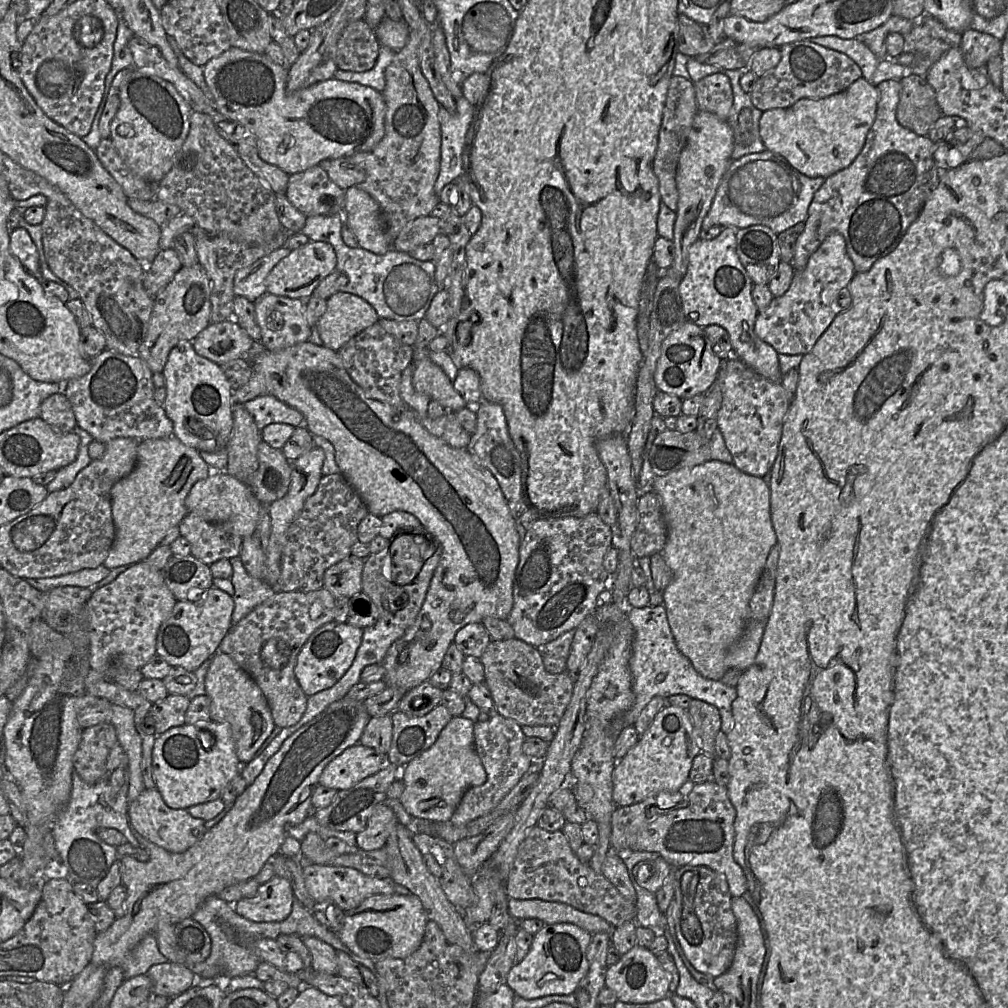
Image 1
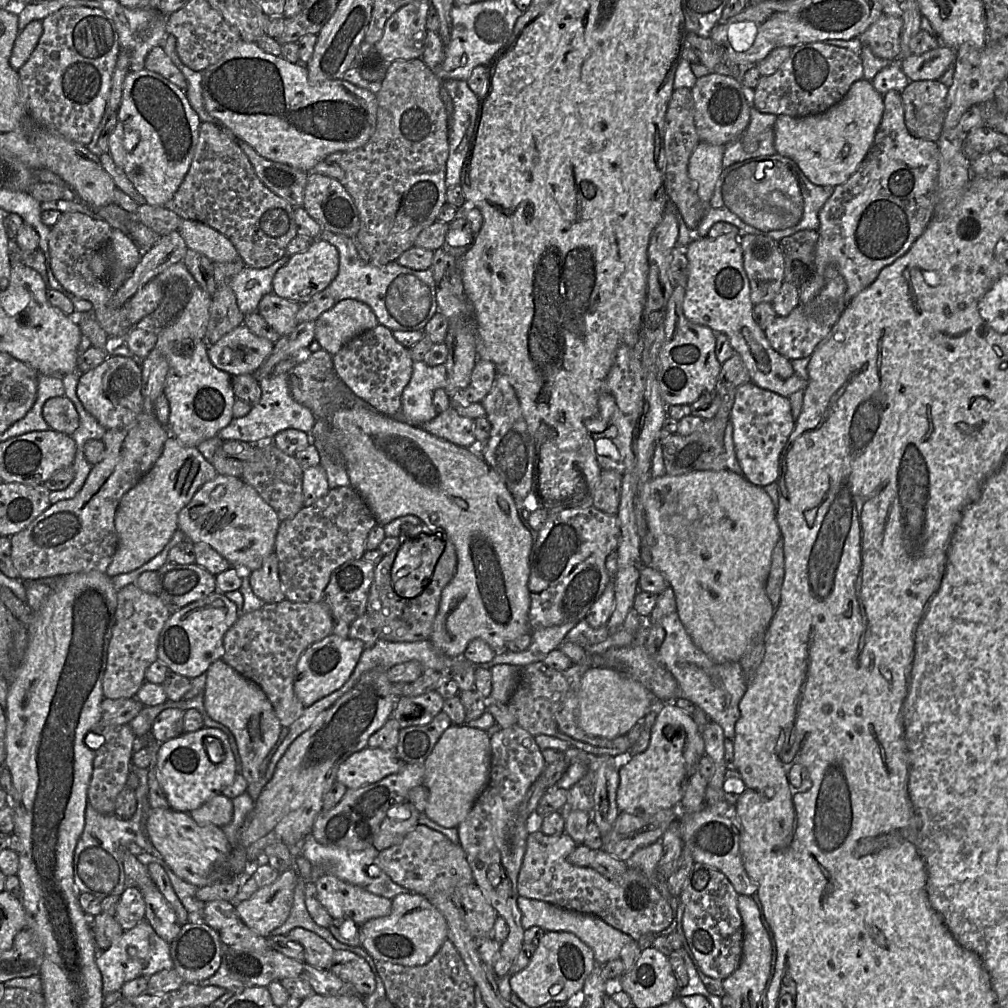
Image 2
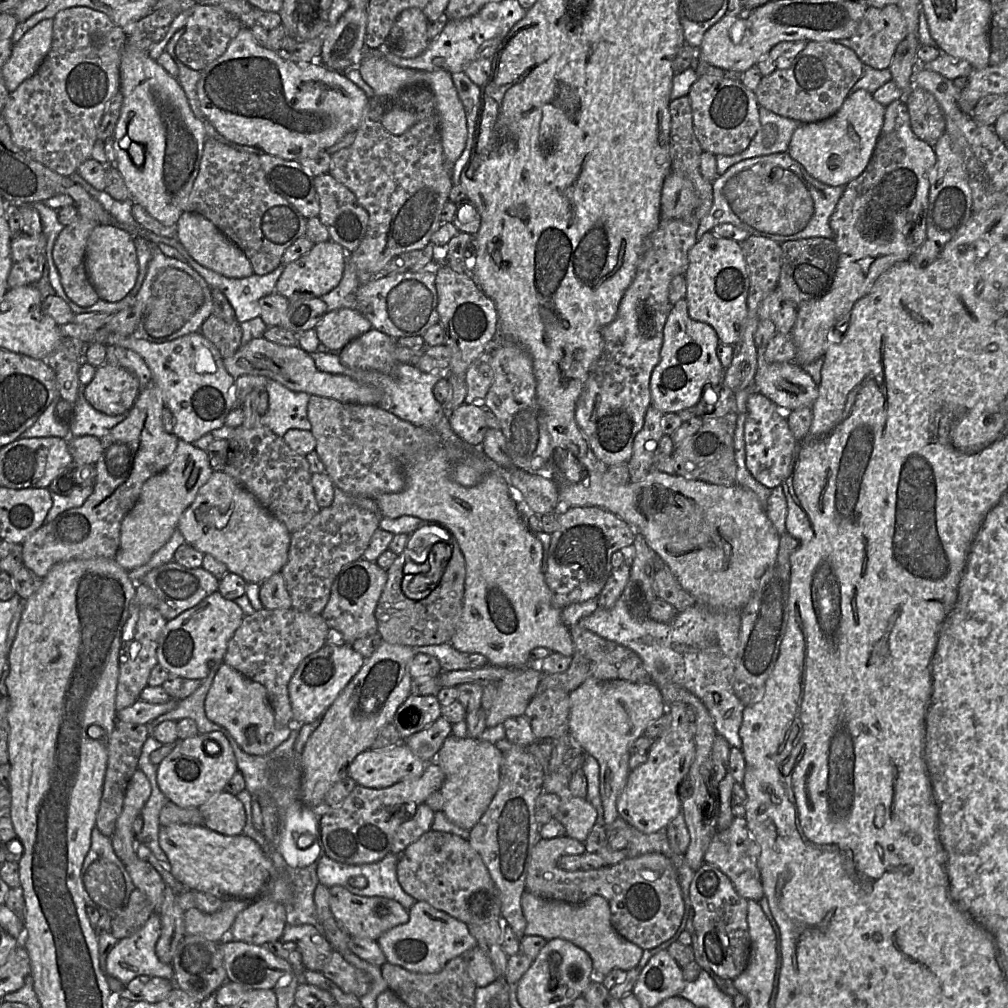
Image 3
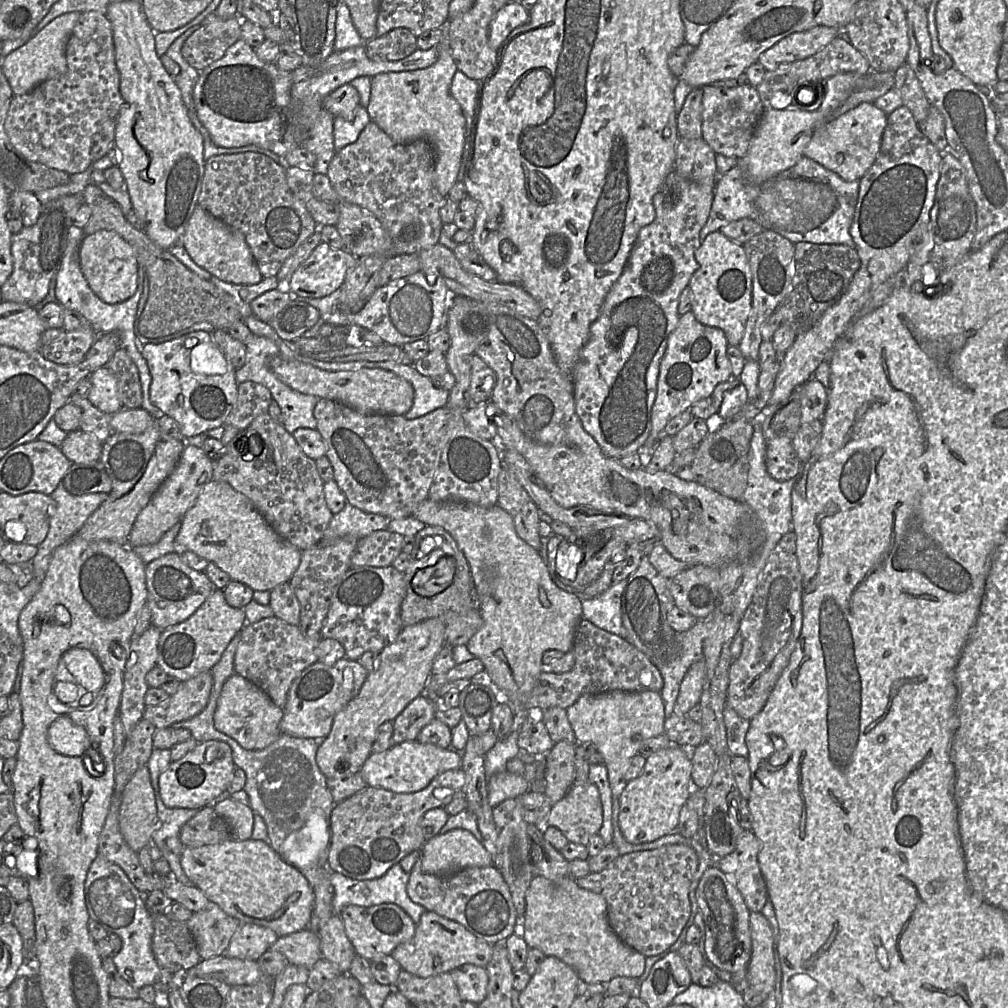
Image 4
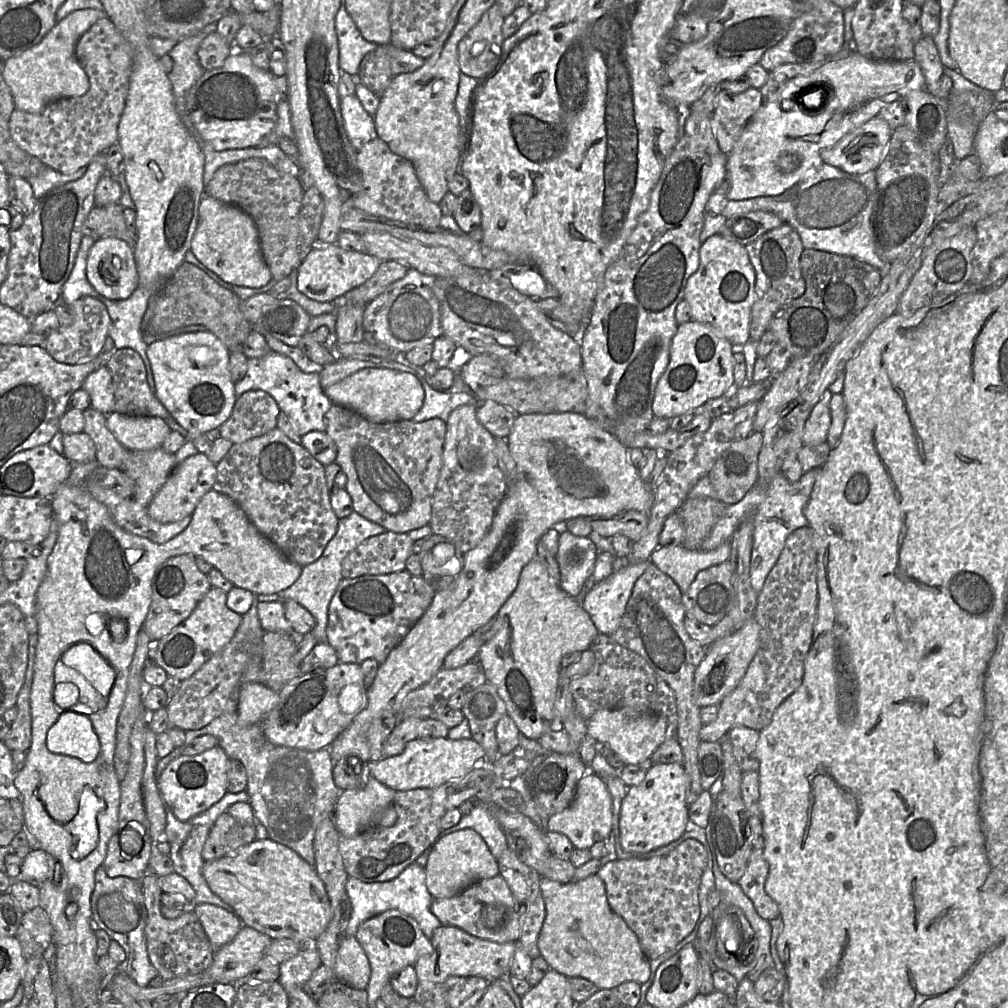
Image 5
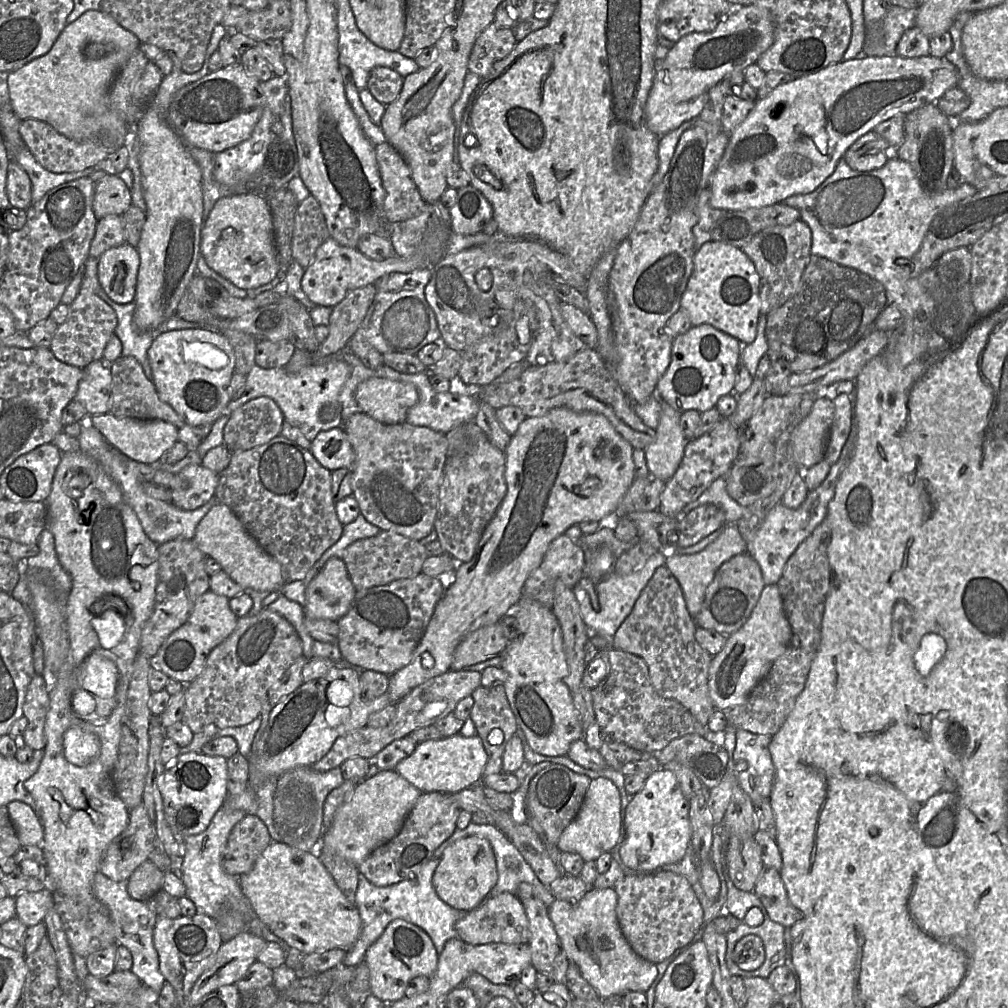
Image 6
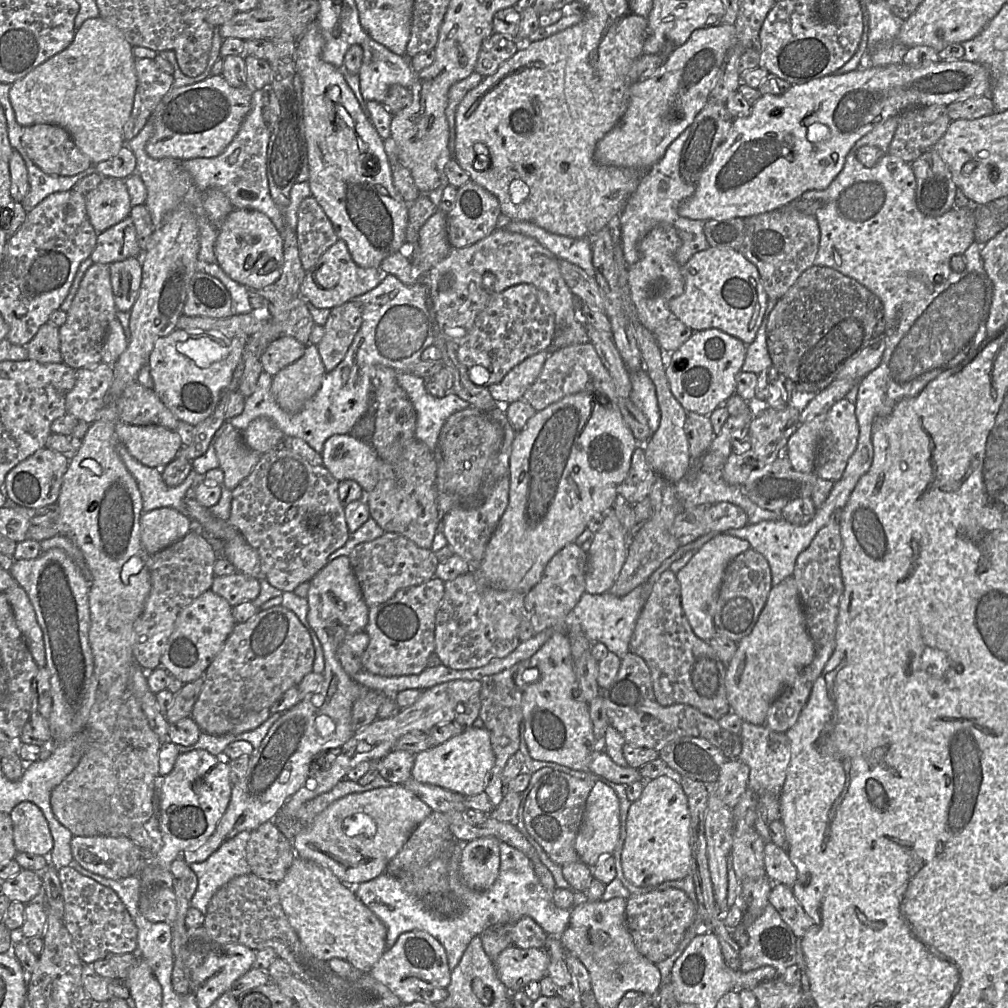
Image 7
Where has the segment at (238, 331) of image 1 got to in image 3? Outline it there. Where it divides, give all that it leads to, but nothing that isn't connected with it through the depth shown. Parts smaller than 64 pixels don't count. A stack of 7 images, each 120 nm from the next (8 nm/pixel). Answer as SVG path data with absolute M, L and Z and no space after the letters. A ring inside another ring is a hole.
M264 337L242 344L233 356L223 358L223 363L234 379L242 375L266 376L292 391L332 398L343 403L378 406L381 401L381 390L373 385L361 384L348 376L322 372L317 369L310 354L301 347L279 345Z

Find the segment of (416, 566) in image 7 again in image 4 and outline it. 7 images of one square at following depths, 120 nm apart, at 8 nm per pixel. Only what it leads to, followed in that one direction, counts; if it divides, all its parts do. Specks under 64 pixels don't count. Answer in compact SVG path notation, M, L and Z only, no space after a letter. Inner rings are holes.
M381 530L357 542L351 557L351 567L388 567L402 552L404 536Z

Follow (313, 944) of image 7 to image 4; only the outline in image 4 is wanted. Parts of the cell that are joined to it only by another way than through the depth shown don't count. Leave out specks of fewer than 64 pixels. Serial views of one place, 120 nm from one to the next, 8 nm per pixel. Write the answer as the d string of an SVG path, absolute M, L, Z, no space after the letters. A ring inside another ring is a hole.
M237 840L201 847L184 847L181 866L191 880L208 898L225 913L242 924L253 923L273 930L278 937L286 936L309 927L315 903L314 888L298 868L288 863L267 841Z

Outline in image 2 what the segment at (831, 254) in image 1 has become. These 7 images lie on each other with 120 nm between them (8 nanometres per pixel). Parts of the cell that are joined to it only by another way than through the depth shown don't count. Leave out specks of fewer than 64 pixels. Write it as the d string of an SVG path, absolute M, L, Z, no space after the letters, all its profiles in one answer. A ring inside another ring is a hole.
M827 265L825 284L818 295L806 305L798 305L787 316L776 316L765 329L772 348L789 361L810 357L820 342L829 334L845 308L847 284L834 265Z

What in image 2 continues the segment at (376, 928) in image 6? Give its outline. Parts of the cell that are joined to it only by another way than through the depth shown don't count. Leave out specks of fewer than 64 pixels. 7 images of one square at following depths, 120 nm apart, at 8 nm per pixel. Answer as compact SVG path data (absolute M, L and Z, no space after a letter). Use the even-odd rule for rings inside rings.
M312 832L307 834L297 844L300 847L301 855L306 857L306 859L311 862L312 866L322 866L323 868L326 868L326 873L330 873L345 882L359 886L373 894L392 900L399 894L408 894L411 892L407 888L394 882L387 874L383 873L382 870L377 877L372 877L368 874L368 867L374 864L375 858L380 852L373 845L359 851L338 846L326 846L319 843Z

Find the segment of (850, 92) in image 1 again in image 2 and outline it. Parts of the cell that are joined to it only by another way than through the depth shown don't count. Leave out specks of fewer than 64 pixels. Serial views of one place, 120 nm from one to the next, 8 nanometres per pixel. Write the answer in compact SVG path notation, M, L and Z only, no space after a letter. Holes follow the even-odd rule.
M861 79L856 81L852 84L847 94L834 106L829 108L827 111L812 115L812 116L806 116L806 117L792 117L788 115L778 115L775 125L774 125L774 147L776 149L777 154L782 155L784 157L788 157L801 169L801 171L804 173L804 175L808 178L810 182L812 182L815 185L819 186L832 186L836 187L842 183L844 183L852 174L855 173L855 171L858 169L859 165L862 163L864 158L866 157L868 151L870 150L874 138L877 132L877 129L880 125L882 116L884 112L884 100L883 95L880 94L873 86L871 81Z

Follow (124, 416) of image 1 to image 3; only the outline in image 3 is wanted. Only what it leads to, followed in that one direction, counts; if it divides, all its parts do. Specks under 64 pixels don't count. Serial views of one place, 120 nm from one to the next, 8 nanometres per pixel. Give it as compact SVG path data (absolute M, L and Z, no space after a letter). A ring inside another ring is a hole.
M120 365L97 367L91 382L83 387L87 402L106 415L126 414L134 405L140 385L137 377Z

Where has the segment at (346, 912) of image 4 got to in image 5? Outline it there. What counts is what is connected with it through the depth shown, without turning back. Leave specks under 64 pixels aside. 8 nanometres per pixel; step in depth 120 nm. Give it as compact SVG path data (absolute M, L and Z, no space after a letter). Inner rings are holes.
M397 909L384 911L363 922L355 938L370 963L370 978L367 987L370 1003L381 998L386 987L391 987L389 982L393 975L407 966L413 966L421 956L432 950L430 939L420 929L418 923L411 916Z

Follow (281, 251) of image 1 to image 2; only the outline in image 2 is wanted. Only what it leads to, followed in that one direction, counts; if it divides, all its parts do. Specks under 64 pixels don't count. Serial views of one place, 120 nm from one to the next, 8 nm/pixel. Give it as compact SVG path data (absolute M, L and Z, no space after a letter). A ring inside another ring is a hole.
M286 254L271 266L262 269L244 267L231 279L230 286L243 315L257 312L262 297L273 292L272 280L275 273L289 258Z

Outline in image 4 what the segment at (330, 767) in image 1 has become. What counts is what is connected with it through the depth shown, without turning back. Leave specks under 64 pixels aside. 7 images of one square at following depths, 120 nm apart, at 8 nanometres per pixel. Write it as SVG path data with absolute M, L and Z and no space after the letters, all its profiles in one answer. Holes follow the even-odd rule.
M414 740L394 744L383 752L372 752L362 765L360 773L369 786L384 788L396 793L412 793L427 787L441 772L460 769L461 765L462 752L452 747L440 748Z

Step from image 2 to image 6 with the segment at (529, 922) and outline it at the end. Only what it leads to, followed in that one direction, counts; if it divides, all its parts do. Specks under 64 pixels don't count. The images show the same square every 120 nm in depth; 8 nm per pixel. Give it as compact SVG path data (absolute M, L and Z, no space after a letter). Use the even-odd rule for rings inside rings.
M590 887L575 903L555 899L548 908L566 957L578 966L601 999L623 991L646 993L658 974L657 965L637 955L626 940L616 914L617 903L613 888Z

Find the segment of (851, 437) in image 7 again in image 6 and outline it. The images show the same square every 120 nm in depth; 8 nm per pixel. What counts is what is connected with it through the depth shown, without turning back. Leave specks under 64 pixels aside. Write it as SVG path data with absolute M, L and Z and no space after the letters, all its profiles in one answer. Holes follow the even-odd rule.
M839 394L833 400L835 411L824 459L832 466L841 455L852 425L852 402L850 395Z

